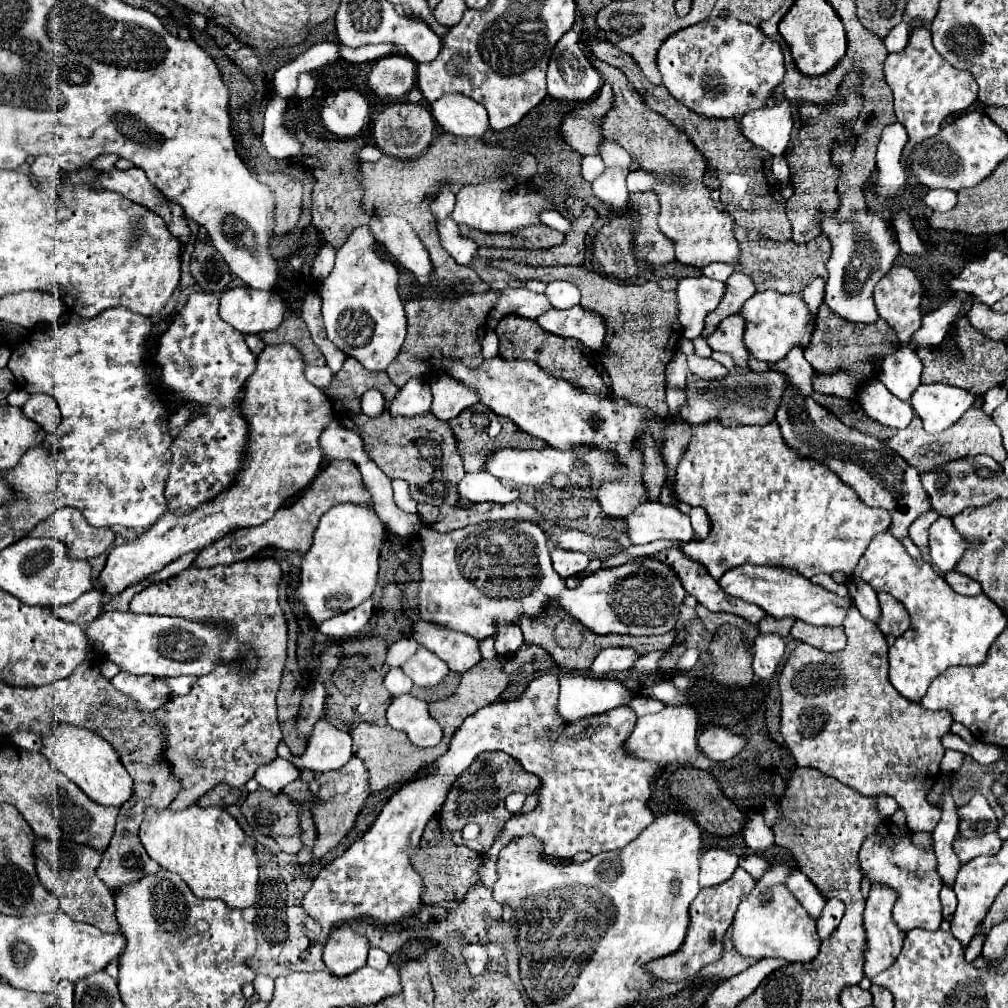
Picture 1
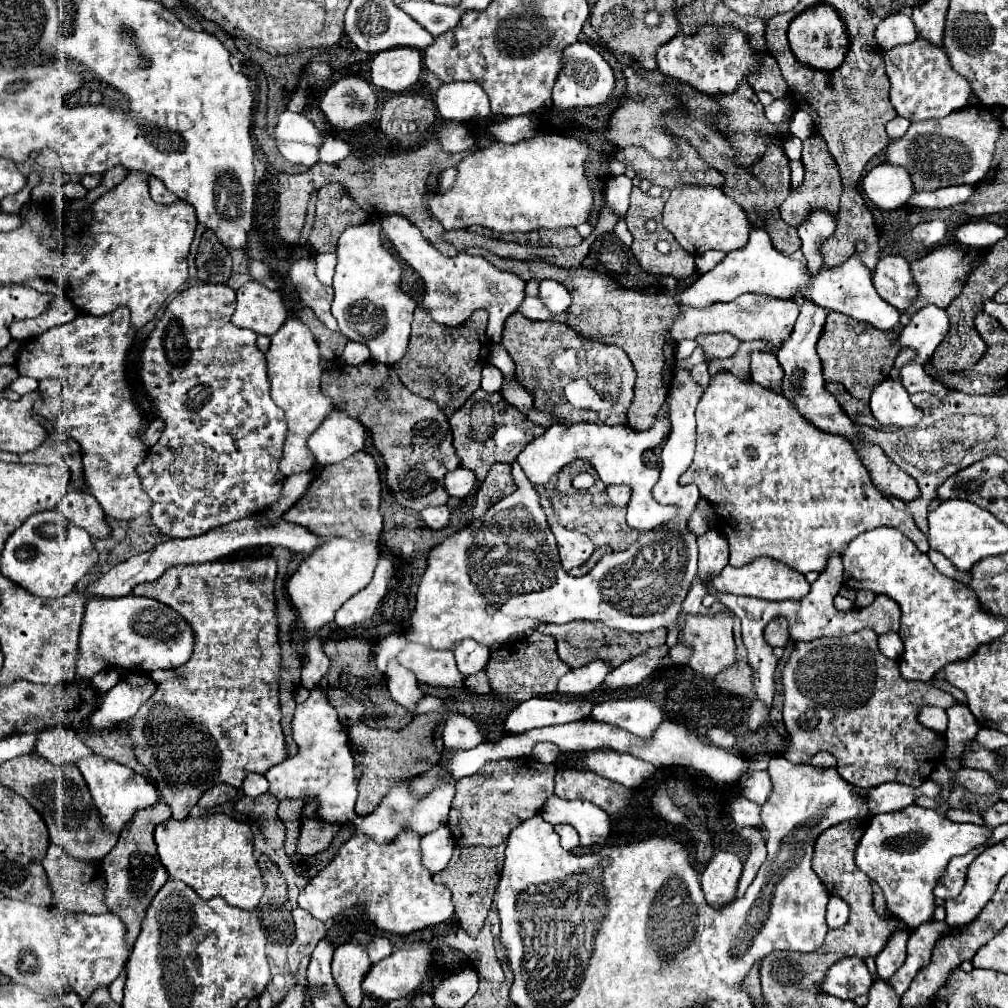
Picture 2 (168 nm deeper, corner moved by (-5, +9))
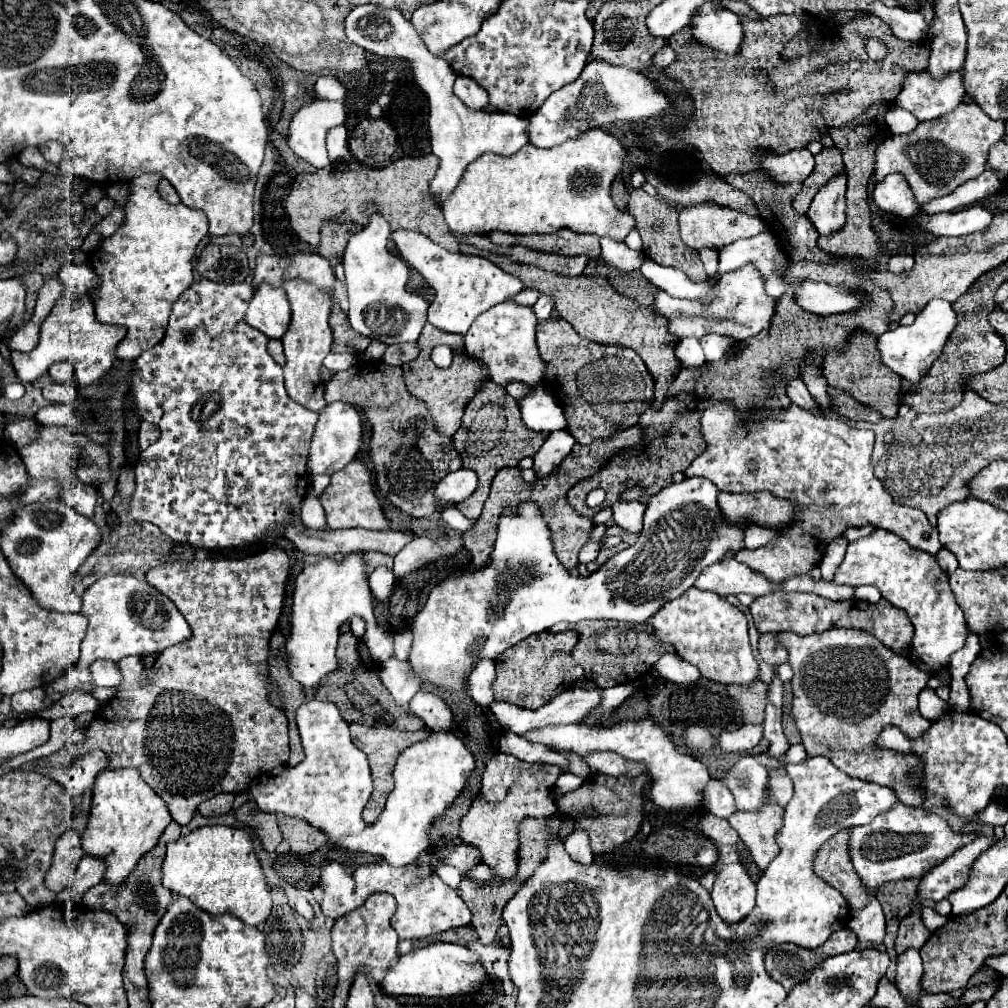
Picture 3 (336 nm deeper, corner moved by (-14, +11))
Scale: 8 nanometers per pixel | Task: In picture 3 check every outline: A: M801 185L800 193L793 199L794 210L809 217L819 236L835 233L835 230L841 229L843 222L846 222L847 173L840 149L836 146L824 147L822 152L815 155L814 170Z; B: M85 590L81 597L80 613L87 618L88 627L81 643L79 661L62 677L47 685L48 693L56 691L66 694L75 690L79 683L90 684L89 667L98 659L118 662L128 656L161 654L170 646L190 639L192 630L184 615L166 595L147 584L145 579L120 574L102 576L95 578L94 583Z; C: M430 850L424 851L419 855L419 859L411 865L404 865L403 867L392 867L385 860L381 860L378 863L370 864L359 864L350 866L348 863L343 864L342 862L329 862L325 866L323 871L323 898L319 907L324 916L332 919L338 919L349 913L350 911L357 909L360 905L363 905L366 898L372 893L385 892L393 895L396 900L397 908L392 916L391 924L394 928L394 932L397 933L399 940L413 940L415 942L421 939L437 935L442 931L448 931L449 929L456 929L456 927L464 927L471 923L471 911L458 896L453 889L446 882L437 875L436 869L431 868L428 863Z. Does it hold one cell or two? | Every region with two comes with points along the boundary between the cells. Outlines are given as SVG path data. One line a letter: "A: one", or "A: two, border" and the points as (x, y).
A: two, border (844, 170), (841, 169), (835, 173), (817, 191), (807, 208), (807, 214)
B: one
C: one

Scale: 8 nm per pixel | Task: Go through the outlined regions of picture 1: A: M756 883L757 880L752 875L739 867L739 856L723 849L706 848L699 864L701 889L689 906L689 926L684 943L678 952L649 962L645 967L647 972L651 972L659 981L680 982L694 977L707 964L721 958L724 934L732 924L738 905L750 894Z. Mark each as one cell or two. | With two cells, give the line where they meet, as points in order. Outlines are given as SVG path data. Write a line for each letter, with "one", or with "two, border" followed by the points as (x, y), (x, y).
A: two, border (738, 866), (724, 882), (701, 889)

